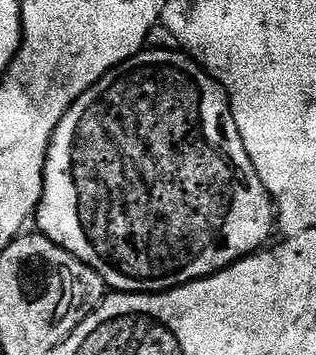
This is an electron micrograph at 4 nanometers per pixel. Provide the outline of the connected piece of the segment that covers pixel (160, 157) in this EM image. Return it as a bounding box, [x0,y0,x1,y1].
[34,50,274,293]

